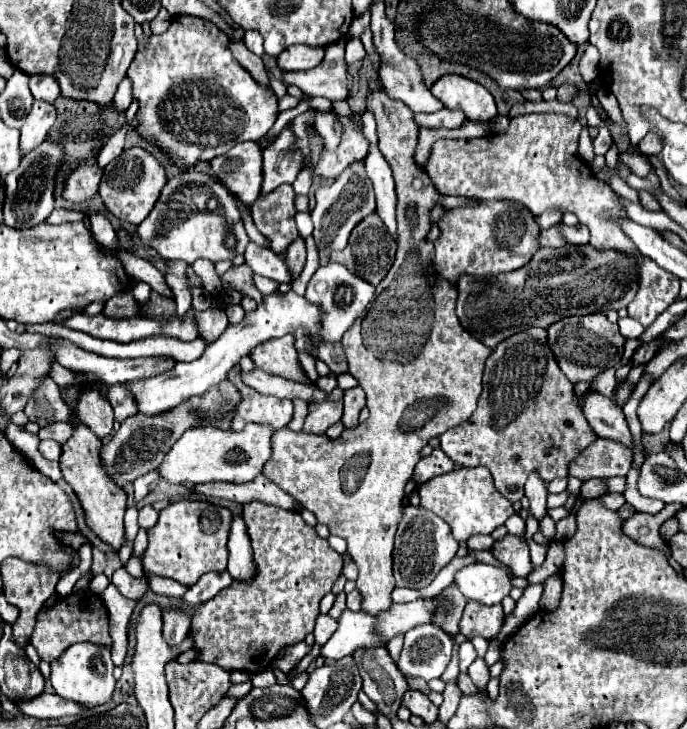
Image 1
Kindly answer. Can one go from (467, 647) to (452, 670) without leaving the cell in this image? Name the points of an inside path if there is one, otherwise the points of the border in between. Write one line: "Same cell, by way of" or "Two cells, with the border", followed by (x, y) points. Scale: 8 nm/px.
Two cells, with the border (460, 645), (458, 651), (460, 658), (460, 673)

